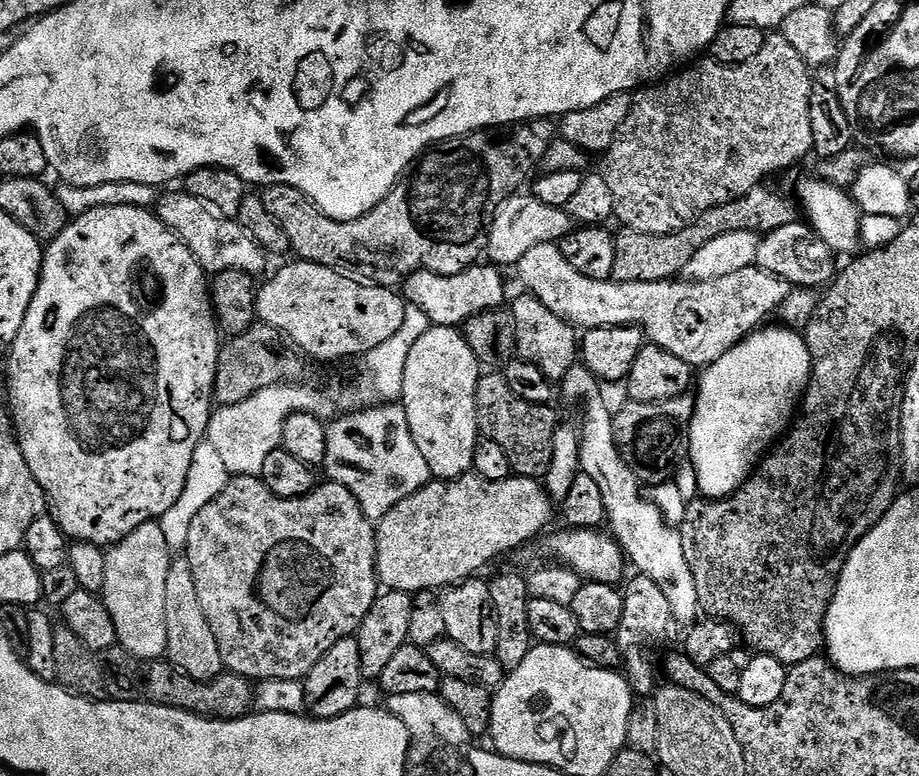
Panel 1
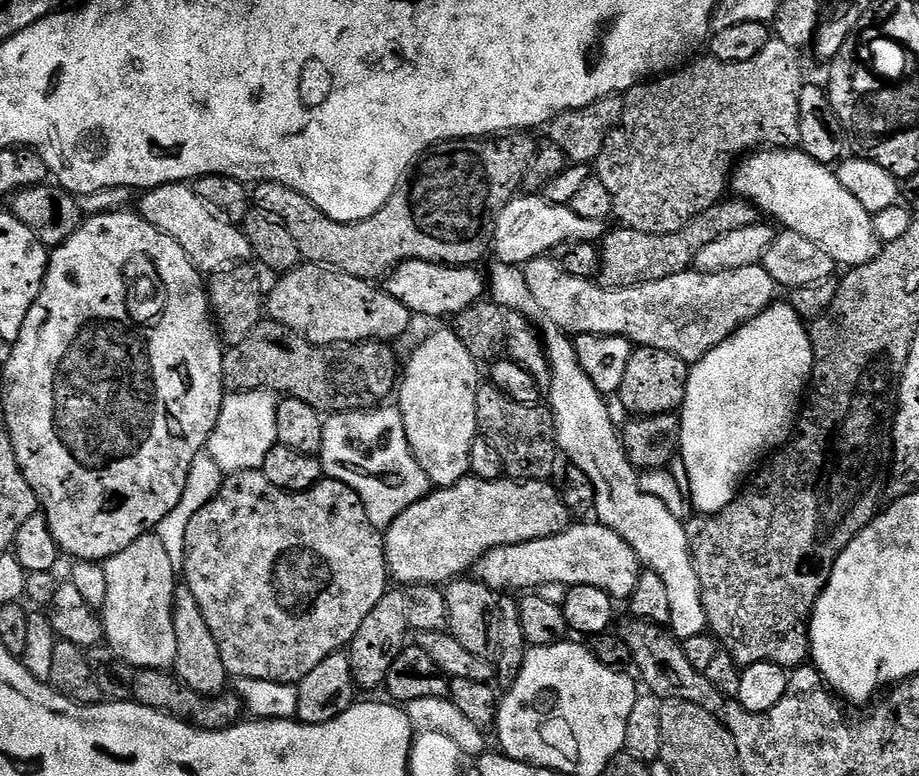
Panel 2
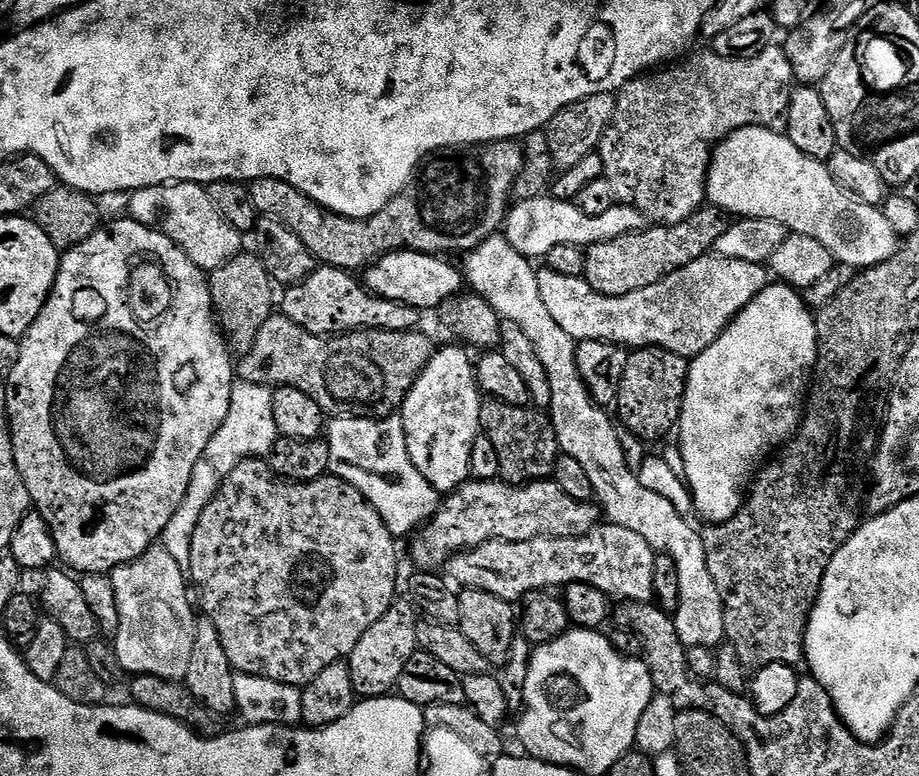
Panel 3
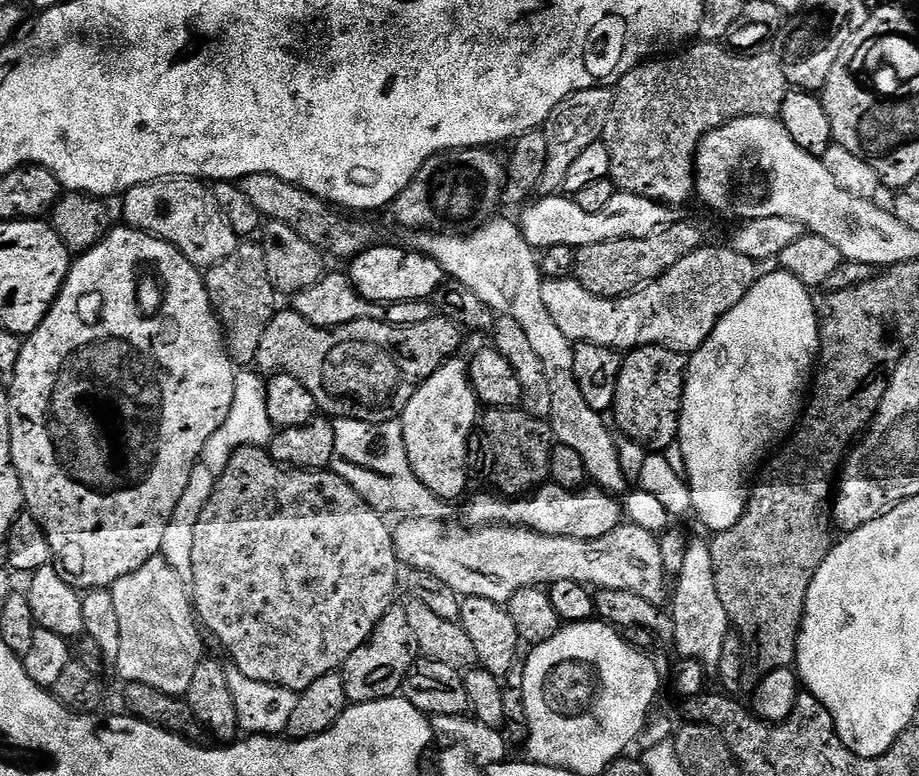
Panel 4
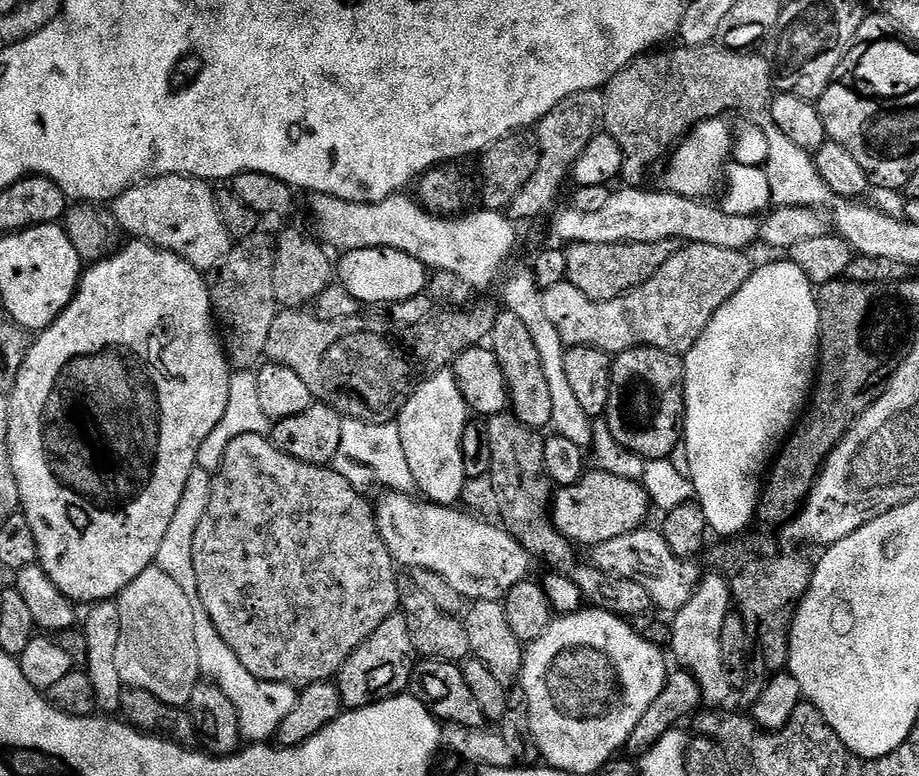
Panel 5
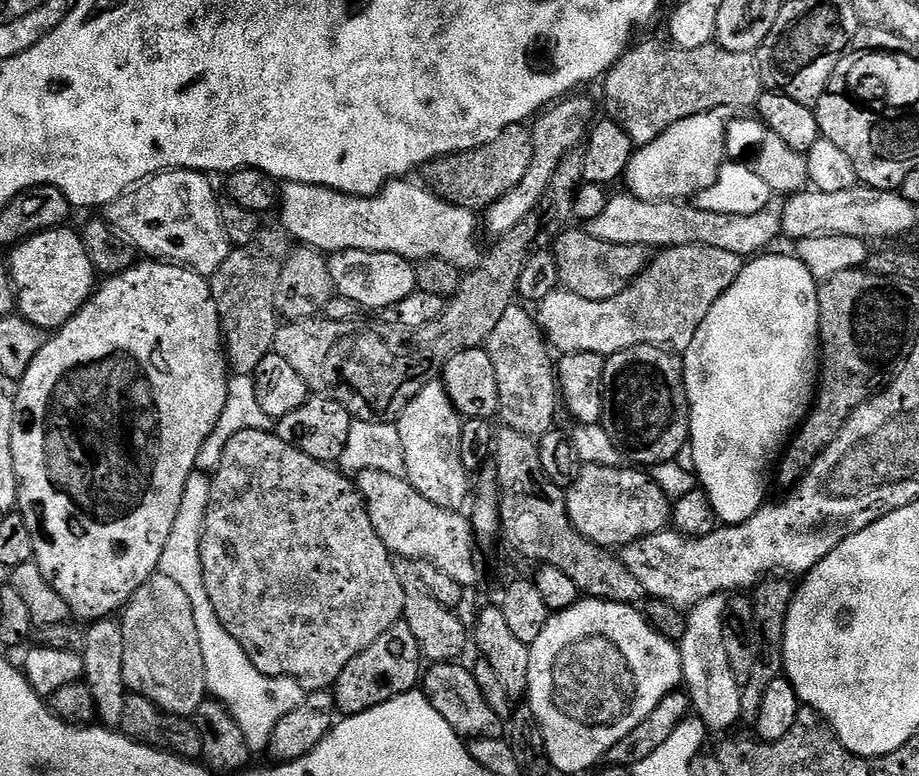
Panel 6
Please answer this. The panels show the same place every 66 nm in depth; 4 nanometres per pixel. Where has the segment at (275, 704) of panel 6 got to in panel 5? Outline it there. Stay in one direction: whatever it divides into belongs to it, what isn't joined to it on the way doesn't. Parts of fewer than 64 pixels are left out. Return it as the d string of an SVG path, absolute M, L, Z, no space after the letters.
M216 638L214 644L208 640L194 640L198 645L198 666L201 677L207 678L226 694L238 712L241 737L249 743L263 743L269 741L280 729L282 720L294 708L299 693L297 689L286 683L270 683L268 680L258 679L246 670L246 666L239 662L238 654L226 646L223 638Z

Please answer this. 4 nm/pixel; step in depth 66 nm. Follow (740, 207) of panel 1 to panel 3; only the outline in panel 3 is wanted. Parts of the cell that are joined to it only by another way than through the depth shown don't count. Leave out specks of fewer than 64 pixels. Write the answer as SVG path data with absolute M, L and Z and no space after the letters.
M705 206L686 218L686 222L648 226L638 232L622 234L622 238L600 241L586 248L583 278L598 294L607 296L625 296L639 288L654 286L654 282L674 274L674 270L682 270L682 266L690 266L690 262L709 255L733 222L733 217L721 208Z

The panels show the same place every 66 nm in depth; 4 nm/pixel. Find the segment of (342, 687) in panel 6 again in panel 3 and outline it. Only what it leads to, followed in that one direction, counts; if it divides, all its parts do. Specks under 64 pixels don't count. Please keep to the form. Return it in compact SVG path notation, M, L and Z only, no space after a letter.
M403 598L393 602L390 610L386 610L386 614L382 614L382 618L378 618L378 622L374 622L374 626L370 626L370 630L366 630L362 638L358 638L358 646L354 646L354 650L347 656L346 663L350 670L352 691L357 697L389 695L396 688L406 662L410 662L410 658L418 651L416 643L418 612L408 600L407 602Z

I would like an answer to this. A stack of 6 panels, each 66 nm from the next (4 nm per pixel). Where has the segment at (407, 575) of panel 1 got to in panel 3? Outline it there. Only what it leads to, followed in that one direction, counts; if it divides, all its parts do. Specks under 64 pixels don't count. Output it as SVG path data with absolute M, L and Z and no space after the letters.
M552 478L533 480L519 486L499 479L475 480L445 495L440 509L419 529L415 537L418 563L443 565L448 557L482 546L488 540L526 542L537 540L539 536L585 536L602 520L601 509L595 503L576 501Z

